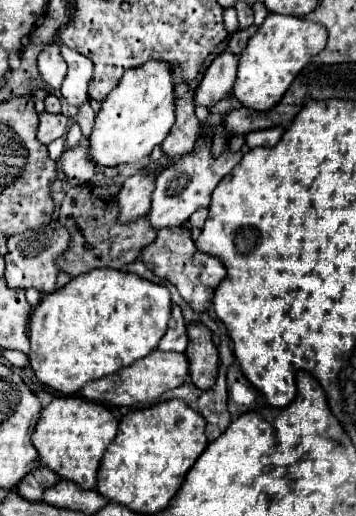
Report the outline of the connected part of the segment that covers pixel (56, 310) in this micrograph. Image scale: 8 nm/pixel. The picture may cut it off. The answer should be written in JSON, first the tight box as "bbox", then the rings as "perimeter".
{"bbox":[28,269,170,395],"perimeter":[[[96,269],[86,275],[78,275],[62,289],[44,295],[38,307],[32,309],[28,319],[30,367],[44,385],[52,387],[58,393],[74,395],[82,389],[84,383],[116,373],[118,369],[124,369],[154,351],[162,339],[162,333],[166,333],[170,307],[170,291],[164,285],[156,285],[134,273]]]}

